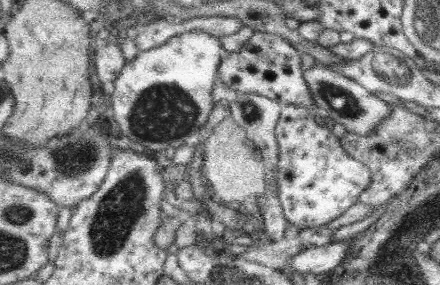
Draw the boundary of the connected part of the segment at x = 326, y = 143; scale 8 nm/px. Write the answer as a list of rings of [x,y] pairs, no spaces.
[[[285,105],[276,131],[280,147],[277,171],[280,200],[285,218],[300,231],[327,226],[341,217],[349,207],[360,202],[362,193],[372,182],[371,170],[351,157],[342,146],[340,137],[313,118],[316,112],[302,105]]]

